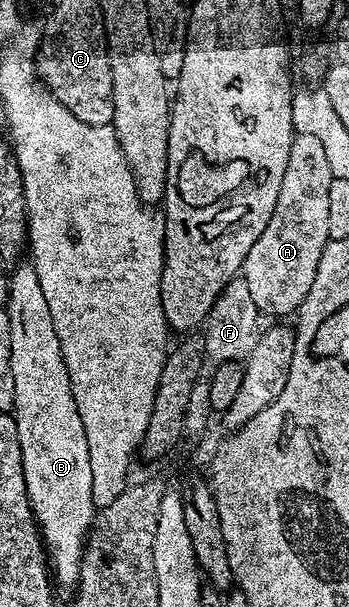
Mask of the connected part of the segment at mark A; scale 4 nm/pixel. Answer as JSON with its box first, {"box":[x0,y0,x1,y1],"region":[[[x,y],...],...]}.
{"box":[243,133,333,315],"region":[[[298,133],[291,144],[291,156],[287,160],[287,172],[283,172],[283,188],[279,188],[275,212],[271,212],[263,236],[251,244],[243,267],[247,288],[251,288],[251,300],[255,300],[258,311],[292,315],[300,311],[307,292],[311,292],[319,256],[323,256],[323,248],[331,237],[327,196],[333,179],[327,148],[319,136]]]}

